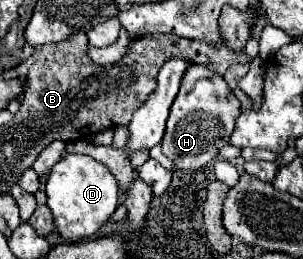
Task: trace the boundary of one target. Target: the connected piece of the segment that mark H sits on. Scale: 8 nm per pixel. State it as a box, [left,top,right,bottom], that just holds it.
[163,64,241,170]

